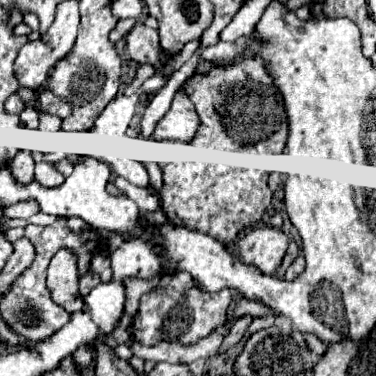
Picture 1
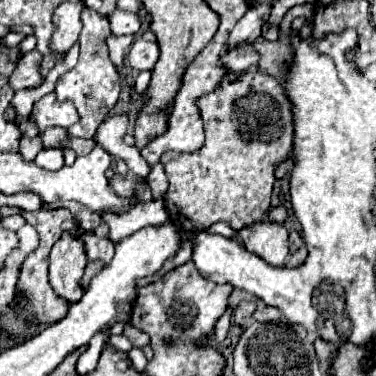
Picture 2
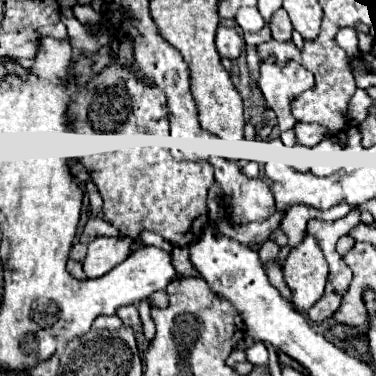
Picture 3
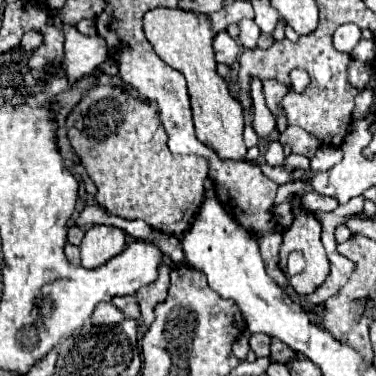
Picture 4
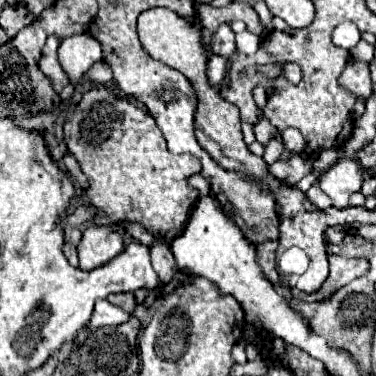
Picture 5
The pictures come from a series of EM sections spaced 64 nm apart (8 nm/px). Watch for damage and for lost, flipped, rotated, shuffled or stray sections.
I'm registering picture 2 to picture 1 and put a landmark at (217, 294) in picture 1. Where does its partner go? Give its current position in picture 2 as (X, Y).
(218, 285)

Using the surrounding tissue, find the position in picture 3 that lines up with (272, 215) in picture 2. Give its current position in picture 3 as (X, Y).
(103, 227)

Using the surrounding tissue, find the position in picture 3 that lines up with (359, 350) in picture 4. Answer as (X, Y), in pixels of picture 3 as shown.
(359, 362)

